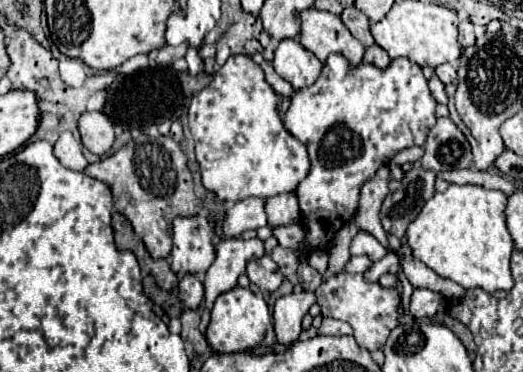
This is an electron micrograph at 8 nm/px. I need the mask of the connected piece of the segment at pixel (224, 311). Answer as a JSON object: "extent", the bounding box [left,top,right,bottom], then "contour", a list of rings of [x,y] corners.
{"extent":[205,287,271,353],"contour":[[[235,287],[227,293],[221,293],[215,299],[205,337],[207,337],[207,343],[211,345],[213,351],[235,353],[235,351],[247,351],[247,349],[261,345],[269,327],[271,327],[271,313],[269,313],[265,299],[257,297],[251,289]]]}

